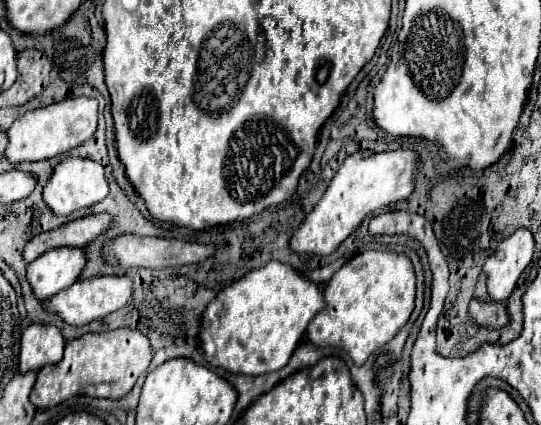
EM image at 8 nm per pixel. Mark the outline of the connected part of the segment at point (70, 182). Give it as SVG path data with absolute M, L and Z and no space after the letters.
M66 158L54 168L54 174L48 180L42 196L48 208L58 216L68 216L76 210L92 206L108 196L108 182L104 178L104 168L98 162L86 158Z

